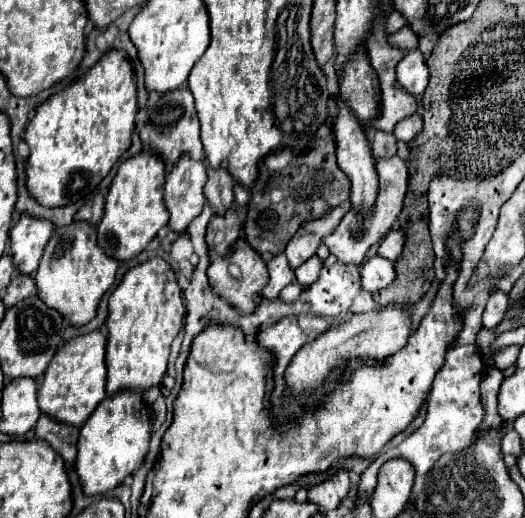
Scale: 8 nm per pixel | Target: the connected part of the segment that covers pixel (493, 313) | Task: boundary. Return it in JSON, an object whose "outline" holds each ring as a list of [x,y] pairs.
{"outline":[[[492,291],[490,299],[488,299],[488,305],[484,309],[484,317],[482,317],[484,327],[494,329],[502,321],[502,317],[506,313],[506,307],[508,307],[508,295],[502,293],[502,291]]]}

